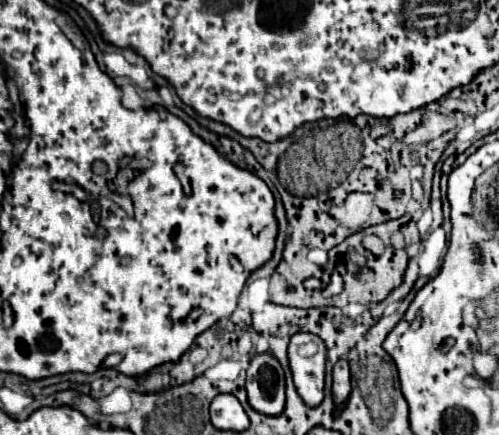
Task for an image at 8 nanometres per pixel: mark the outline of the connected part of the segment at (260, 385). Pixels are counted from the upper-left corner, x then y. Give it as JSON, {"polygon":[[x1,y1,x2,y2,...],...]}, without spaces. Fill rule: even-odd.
{"polygon":[[257,353,247,369,249,405,265,415,279,415,285,407,285,375,281,363,269,353]]}

